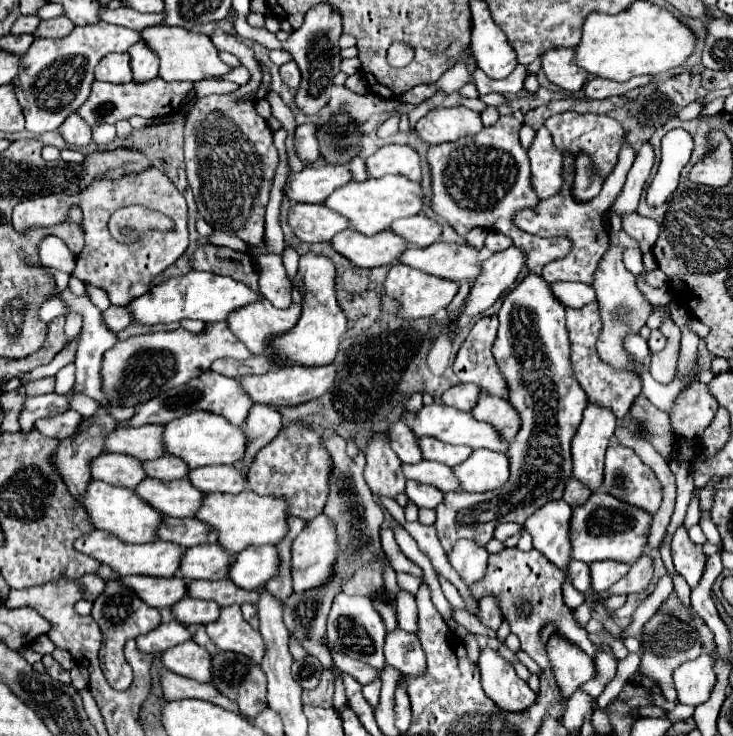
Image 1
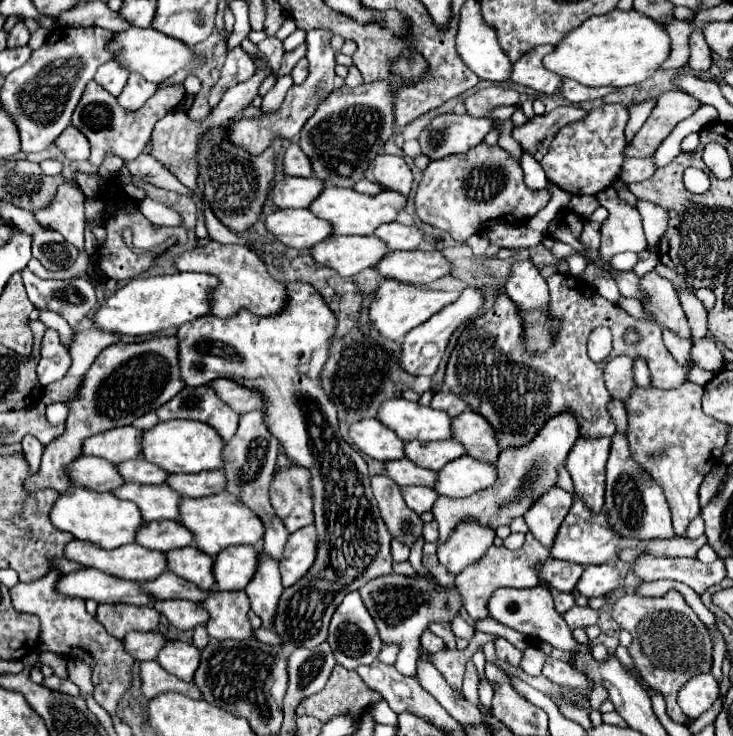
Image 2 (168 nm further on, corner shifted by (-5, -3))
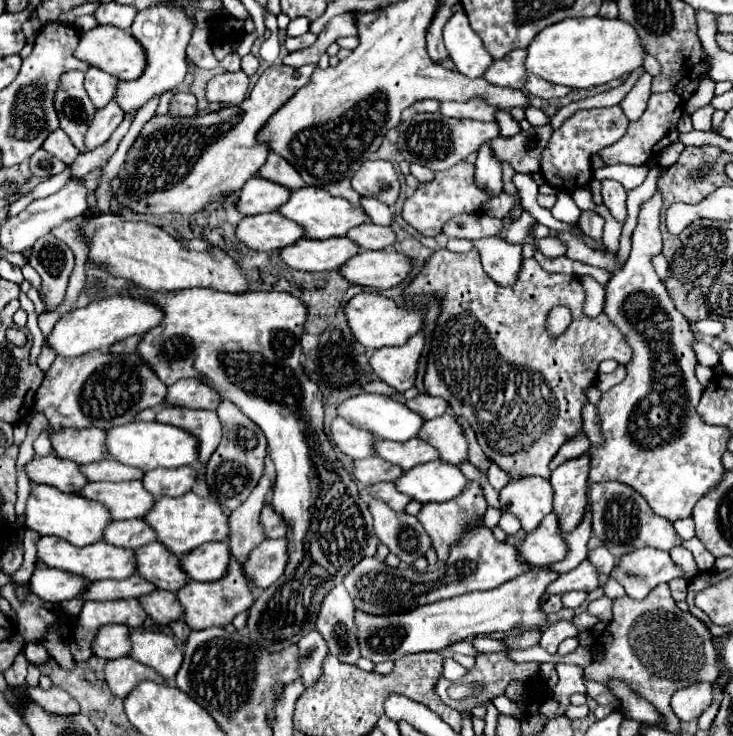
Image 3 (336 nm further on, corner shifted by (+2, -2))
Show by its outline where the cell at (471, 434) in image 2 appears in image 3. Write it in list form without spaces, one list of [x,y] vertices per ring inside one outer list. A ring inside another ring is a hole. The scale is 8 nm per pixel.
[[[444,413],[442,417],[426,421],[418,437],[428,445],[436,447],[438,457],[446,463],[458,465],[468,459],[466,437],[462,433],[462,427],[458,425],[458,421],[452,419],[450,413]]]

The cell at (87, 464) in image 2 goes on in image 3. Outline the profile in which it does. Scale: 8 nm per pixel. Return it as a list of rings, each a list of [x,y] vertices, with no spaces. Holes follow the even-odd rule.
[[[56,455],[34,457],[24,467],[24,471],[32,483],[54,485],[64,493],[76,493],[78,489],[82,489],[88,483],[88,479],[80,473],[76,463],[58,459]]]

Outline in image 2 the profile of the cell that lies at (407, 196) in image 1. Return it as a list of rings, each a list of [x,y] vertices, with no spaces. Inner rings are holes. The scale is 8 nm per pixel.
[[[325,188],[321,196],[309,206],[309,210],[333,224],[333,234],[355,234],[355,236],[371,236],[379,224],[397,220],[399,210],[407,206],[407,196],[399,196],[399,192],[381,190],[377,196],[359,194],[353,188]]]

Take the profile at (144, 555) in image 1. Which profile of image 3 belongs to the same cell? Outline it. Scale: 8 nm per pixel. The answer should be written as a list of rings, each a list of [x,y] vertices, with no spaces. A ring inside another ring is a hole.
[[[40,537],[36,541],[36,557],[40,563],[62,569],[74,575],[80,575],[88,581],[98,581],[98,579],[126,579],[134,573],[134,553],[130,549],[114,547],[104,541],[92,543],[88,547],[74,547],[68,541],[62,541],[58,537]],[[90,567],[90,569],[88,569]]]

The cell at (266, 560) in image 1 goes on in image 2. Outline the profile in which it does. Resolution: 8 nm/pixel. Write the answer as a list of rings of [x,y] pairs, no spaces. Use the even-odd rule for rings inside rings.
[[[231,546],[215,558],[215,584],[219,590],[245,590],[255,568],[259,566],[259,548],[255,546]]]

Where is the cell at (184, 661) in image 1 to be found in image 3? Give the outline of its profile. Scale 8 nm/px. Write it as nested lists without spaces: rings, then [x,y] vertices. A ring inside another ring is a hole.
[[[134,629],[130,633],[132,651],[128,657],[152,667],[168,683],[174,683],[174,677],[182,663],[182,649],[174,643],[172,637],[154,631]]]

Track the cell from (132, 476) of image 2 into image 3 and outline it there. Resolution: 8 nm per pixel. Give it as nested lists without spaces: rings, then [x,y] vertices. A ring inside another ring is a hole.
[[[102,459],[96,463],[80,465],[80,473],[88,481],[128,481],[128,479],[142,479],[144,471],[126,467],[122,463],[116,463],[112,459]]]

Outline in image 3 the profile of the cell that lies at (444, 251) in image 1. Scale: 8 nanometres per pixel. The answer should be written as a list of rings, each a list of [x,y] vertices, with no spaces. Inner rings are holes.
[[[360,251],[338,271],[352,285],[370,287],[374,291],[390,289],[402,283],[410,271],[412,263],[398,251]]]

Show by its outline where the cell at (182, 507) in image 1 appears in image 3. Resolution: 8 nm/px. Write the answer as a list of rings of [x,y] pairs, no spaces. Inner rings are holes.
[[[142,481],[86,483],[86,487],[76,491],[76,495],[102,503],[108,509],[112,521],[146,515],[154,503],[154,497],[144,489]]]

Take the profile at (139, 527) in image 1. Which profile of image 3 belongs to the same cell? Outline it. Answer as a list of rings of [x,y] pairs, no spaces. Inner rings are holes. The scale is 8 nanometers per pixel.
[[[48,485],[32,487],[26,501],[26,519],[24,519],[26,529],[36,531],[40,535],[54,535],[76,547],[84,547],[100,541],[108,521],[110,521],[110,513],[100,503],[88,501],[74,493],[68,495],[64,491],[56,491],[56,487],[48,487]]]

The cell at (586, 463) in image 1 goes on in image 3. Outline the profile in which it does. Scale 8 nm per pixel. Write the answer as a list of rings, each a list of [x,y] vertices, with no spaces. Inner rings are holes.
[[[588,453],[574,461],[562,463],[552,471],[550,485],[554,489],[554,513],[560,521],[560,531],[564,535],[572,533],[584,515],[588,501]]]

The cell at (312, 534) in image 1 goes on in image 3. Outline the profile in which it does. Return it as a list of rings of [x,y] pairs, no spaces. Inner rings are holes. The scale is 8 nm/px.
[[[270,539],[262,541],[252,555],[248,555],[244,563],[246,579],[254,589],[270,587],[284,571],[288,563],[288,541],[286,539]]]

